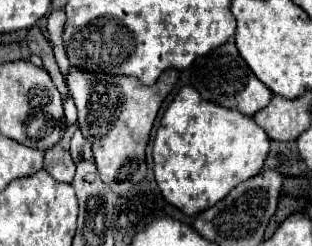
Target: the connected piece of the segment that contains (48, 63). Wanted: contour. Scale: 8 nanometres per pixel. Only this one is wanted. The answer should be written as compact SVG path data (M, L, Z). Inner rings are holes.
M34 26L34 28L28 30L28 48L30 48L30 52L42 56L42 60L44 60L44 68L48 70L48 74L50 74L50 78L54 80L56 88L60 90L62 98L66 100L66 98L68 98L66 80L64 80L64 76L62 76L62 72L60 72L60 68L58 68L58 64L56 64L56 60L54 60L54 54L52 54L52 46L50 46L50 42L44 38L44 34L42 34L42 30L40 30L38 26Z

